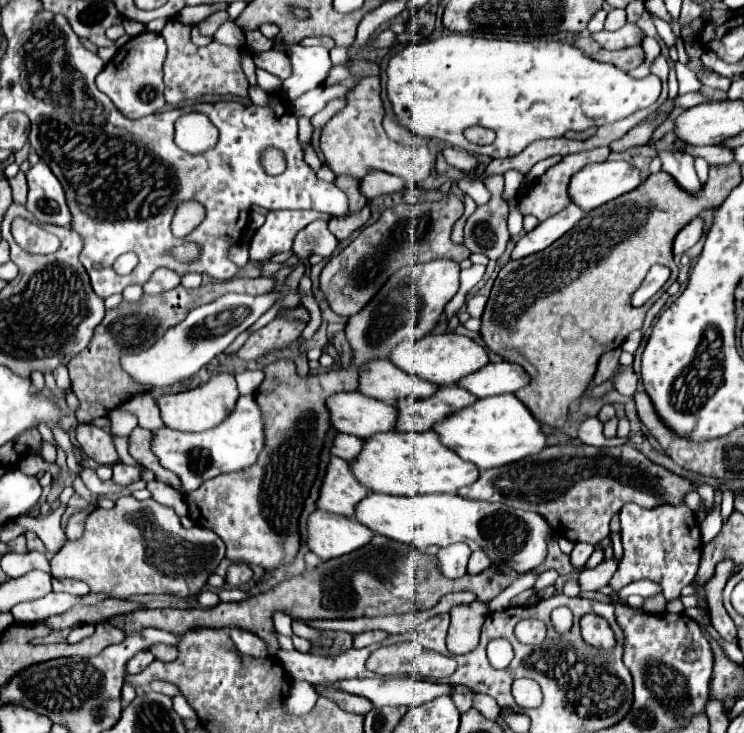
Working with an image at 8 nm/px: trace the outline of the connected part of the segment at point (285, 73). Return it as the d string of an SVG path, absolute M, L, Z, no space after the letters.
M277 49L253 51L253 59L255 59L257 67L279 77L281 81L285 81L291 75L291 59L285 51L277 51Z

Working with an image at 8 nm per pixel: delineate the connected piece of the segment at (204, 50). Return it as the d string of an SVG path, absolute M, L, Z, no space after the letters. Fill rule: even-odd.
M171 19L161 37L167 43L167 59L163 63L163 81L165 81L165 99L169 105L175 105L185 99L201 99L207 93L217 95L239 95L247 97L249 83L241 71L241 49L227 47L217 41L211 41L207 47L197 47L189 39L189 27Z

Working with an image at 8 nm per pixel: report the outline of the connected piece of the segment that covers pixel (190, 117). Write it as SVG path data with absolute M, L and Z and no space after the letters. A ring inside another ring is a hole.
M185 113L175 121L175 145L185 153L207 153L219 141L219 131L207 115Z

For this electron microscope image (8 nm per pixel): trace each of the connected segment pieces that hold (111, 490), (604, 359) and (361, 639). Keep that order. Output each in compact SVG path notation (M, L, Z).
M85 469L81 471L81 479L85 483L85 487L93 493L93 495L119 495L123 491L135 491L135 489L141 489L143 487L143 481L139 483L131 483L127 487L121 487L121 485L115 485L113 481L101 481L93 469Z
M611 349L611 351L601 355L599 365L597 365L597 373L593 377L593 381L597 385L601 385L601 383L605 383L607 379L613 377L613 373L615 373L615 369L619 365L619 353L621 353L621 349Z
M365 631L361 635L355 635L353 647L367 647L371 643L381 643L387 637L385 631Z

